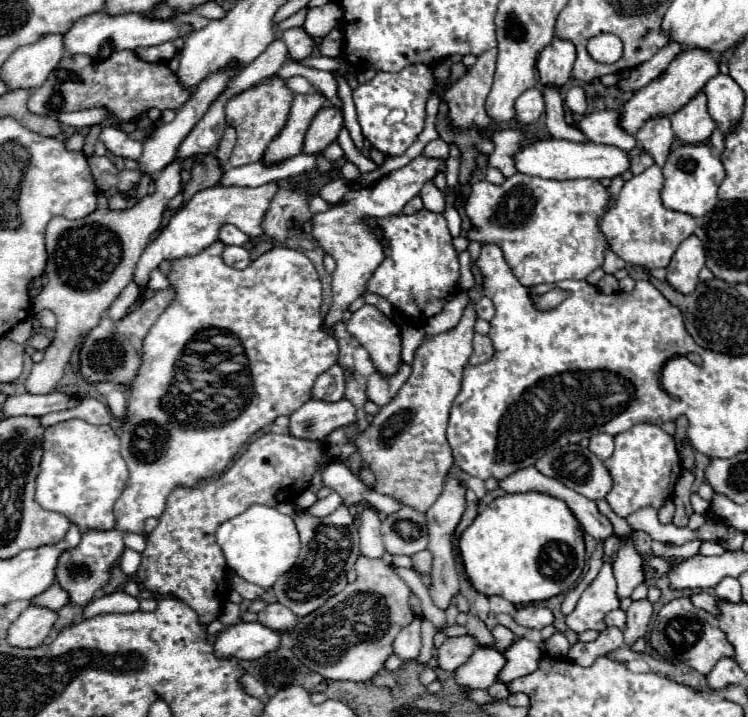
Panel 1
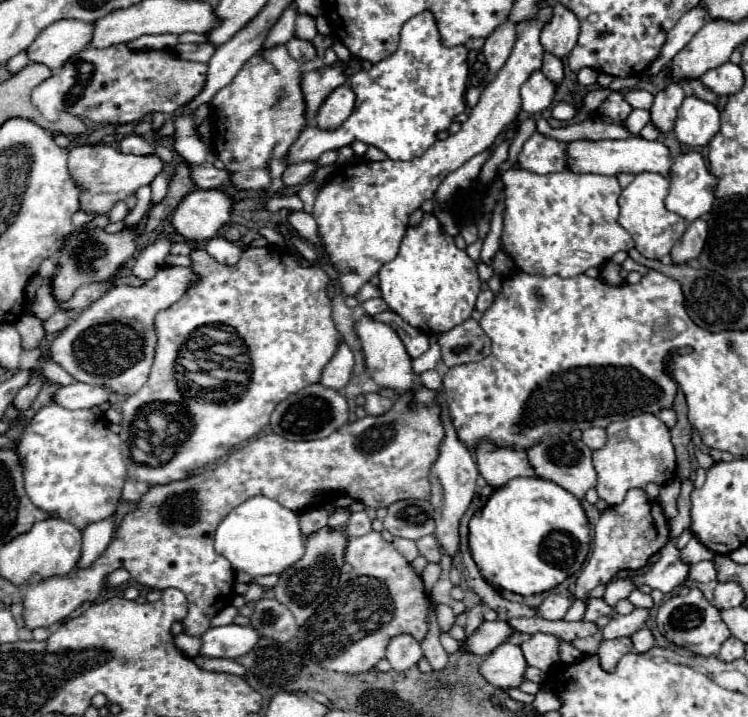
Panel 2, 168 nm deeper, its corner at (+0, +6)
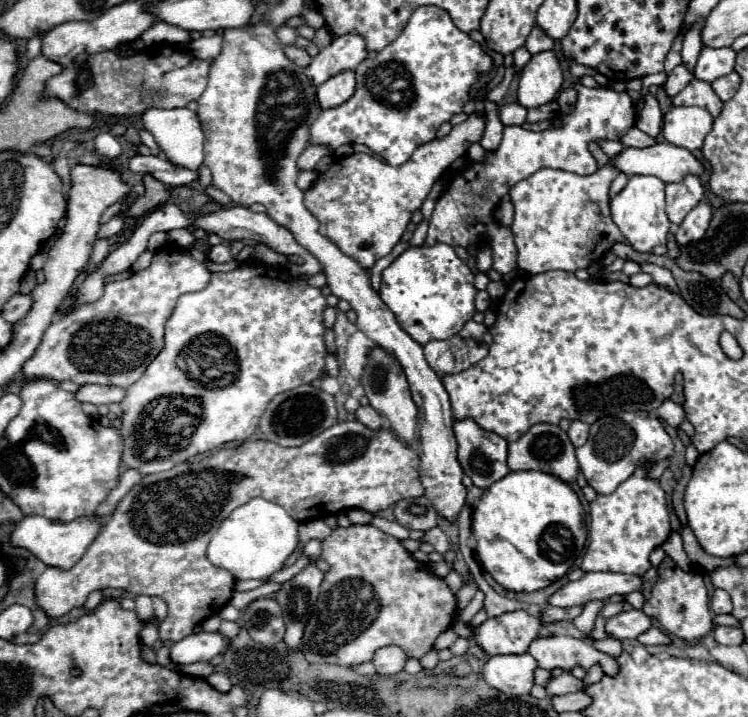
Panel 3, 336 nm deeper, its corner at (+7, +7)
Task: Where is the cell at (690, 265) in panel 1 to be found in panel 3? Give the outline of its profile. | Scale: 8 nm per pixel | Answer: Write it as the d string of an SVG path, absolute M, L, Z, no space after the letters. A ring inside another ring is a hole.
M701 201L695 209L691 209L687 213L685 221L675 231L677 243L679 245L687 245L689 241L697 241L699 237L703 237L703 233L709 227L711 215L713 215L713 211L711 211L711 205L707 201Z

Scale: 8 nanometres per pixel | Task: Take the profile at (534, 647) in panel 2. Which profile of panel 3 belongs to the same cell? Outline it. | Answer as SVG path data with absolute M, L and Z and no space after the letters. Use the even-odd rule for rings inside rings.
M555 635L555 637L539 637L539 641L531 643L529 653L539 661L543 669L563 669L571 671L575 667L589 669L593 665L601 665L605 675L617 675L619 663L597 651L589 639L583 637L569 637L569 635ZM593 659L593 661L591 661Z

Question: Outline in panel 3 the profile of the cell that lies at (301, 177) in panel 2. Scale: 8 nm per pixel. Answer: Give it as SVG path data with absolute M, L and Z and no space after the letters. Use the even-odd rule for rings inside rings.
M309 145L309 147L301 153L301 157L299 157L299 161L297 161L297 167L299 167L299 169L313 169L315 163L317 163L321 157L331 155L331 153L333 153L333 149L327 147L327 145Z

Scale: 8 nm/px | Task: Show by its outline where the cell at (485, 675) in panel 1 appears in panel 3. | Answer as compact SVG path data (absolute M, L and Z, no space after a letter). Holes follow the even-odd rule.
M493 655L483 667L485 681L509 697L529 695L535 685L537 661L529 655Z

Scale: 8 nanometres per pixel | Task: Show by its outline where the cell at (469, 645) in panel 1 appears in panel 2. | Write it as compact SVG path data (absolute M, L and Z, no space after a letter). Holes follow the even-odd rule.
M502 620L482 622L480 628L470 638L460 642L460 650L468 654L476 654L476 656L488 656L496 646L500 646L512 636L518 638L520 634L512 632L512 628Z

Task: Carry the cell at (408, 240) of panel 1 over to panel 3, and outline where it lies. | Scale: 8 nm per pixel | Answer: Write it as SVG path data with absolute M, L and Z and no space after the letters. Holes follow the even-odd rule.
M439 243L433 247L411 247L399 255L385 271L379 289L385 305L395 313L397 323L419 345L441 341L457 335L463 325L475 315L475 295L471 269L457 257L451 245Z

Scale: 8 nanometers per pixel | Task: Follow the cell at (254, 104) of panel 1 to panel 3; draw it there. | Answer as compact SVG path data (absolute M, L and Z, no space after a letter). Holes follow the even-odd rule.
M257 23L243 29L223 29L223 49L211 61L209 83L197 103L199 109L195 113L205 133L205 165L213 173L211 185L227 193L235 205L249 207L253 203L263 203L273 221L287 225L287 229L295 233L299 245L323 265L333 295L345 299L357 313L357 327L401 363L415 403L419 405L419 479L425 487L425 497L433 501L439 515L449 521L457 519L465 505L467 489L461 483L463 469L459 469L459 461L455 461L449 395L437 373L425 361L423 347L399 327L393 311L371 287L369 273L317 231L319 223L303 205L303 191L295 185L299 175L297 159L311 137L309 127L323 111L317 103L315 85L301 67L285 57L275 29L269 23Z

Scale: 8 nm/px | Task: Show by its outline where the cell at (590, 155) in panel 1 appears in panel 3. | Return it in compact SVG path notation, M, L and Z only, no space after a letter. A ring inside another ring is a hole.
M657 143L651 149L631 149L625 147L621 155L617 155L611 161L619 171L623 171L625 175L655 175L665 183L679 183L683 181L687 175L701 175L705 171L705 165L687 149L683 147L675 147L671 143Z

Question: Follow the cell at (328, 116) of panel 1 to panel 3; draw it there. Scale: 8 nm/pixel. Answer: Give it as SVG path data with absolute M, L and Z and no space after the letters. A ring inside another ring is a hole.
M343 71L317 87L317 99L323 109L345 103L355 91L355 71Z

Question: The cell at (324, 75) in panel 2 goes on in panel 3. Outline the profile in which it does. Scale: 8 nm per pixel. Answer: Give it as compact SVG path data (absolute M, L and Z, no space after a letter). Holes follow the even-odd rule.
M347 33L335 37L331 45L323 47L317 57L313 57L311 65L305 67L305 73L315 85L321 85L331 75L337 75L347 69L355 69L367 57L365 39L357 33Z

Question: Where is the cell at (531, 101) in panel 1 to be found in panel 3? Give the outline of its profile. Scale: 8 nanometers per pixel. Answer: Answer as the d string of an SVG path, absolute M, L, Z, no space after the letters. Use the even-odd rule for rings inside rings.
M541 51L521 71L519 103L527 109L555 101L563 83L563 71L555 51Z

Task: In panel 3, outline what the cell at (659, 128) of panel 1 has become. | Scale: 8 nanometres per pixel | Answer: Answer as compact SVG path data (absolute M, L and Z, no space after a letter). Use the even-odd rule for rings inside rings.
M683 63L677 65L671 73L669 73L669 79L665 83L665 91L669 97L675 97L679 91L683 91L693 79L693 71L689 71Z

